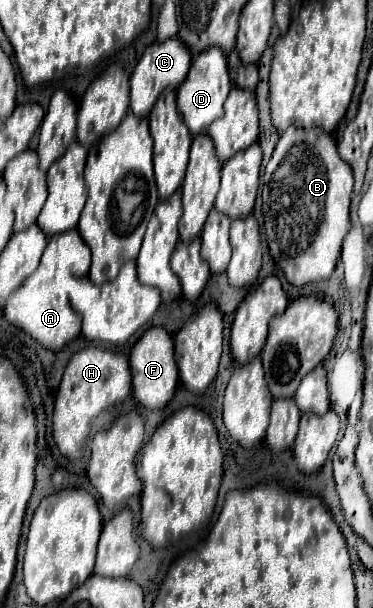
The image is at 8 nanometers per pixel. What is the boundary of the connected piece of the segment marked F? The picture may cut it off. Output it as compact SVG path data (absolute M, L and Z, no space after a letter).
M163 328L147 330L133 346L129 356L129 368L133 376L133 396L145 408L163 408L177 388L177 364L173 354L173 338Z

